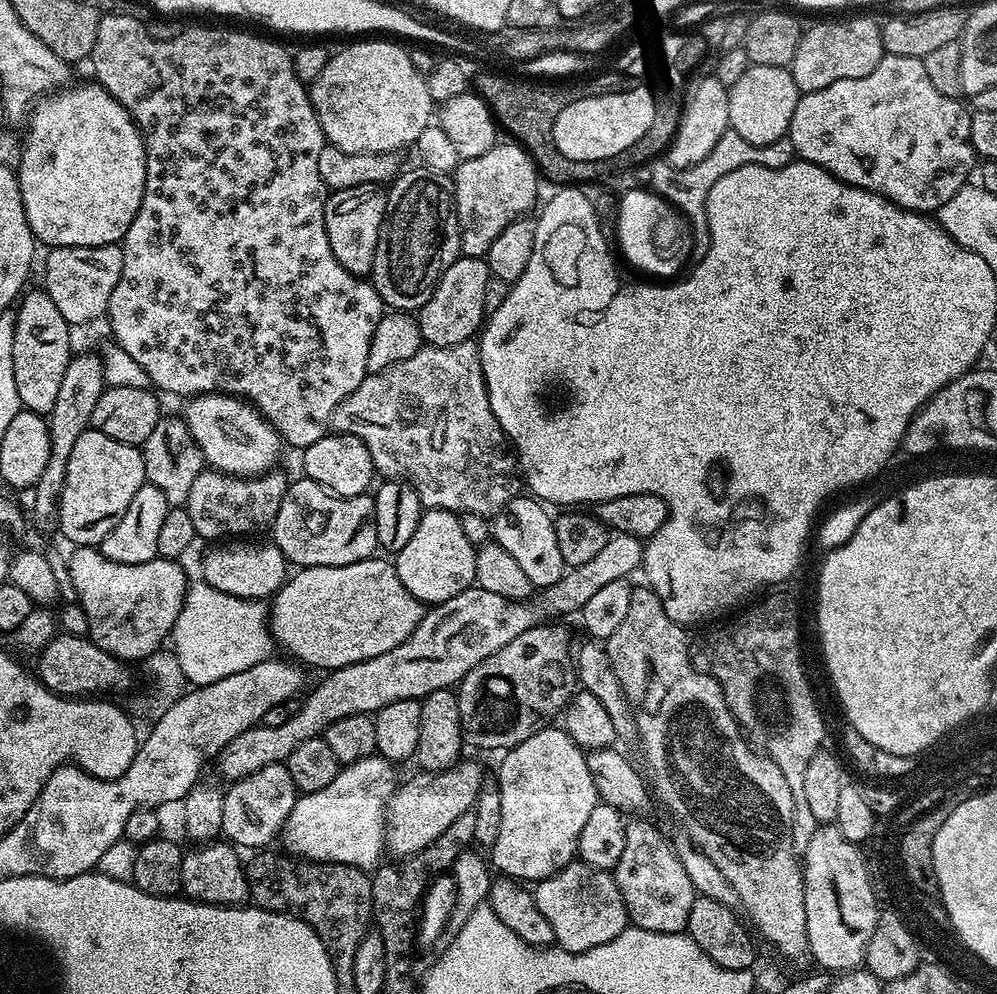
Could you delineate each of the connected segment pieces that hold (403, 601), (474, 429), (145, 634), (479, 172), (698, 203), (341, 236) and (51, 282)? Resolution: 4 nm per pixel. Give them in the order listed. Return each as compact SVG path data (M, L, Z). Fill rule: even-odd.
M380 559L350 566L300 568L296 577L285 580L271 601L273 641L301 665L313 664L323 670L378 658L378 654L406 642L422 622L426 608L402 586L395 563Z
M475 339L445 348L422 346L414 355L406 358L406 362L398 362L386 369L385 372L374 372L365 376L364 381L358 386L358 390L354 390L354 394L350 394L336 407L330 428L333 433L353 436L361 440L370 450L373 469L379 475L381 472L384 478L395 478L405 484L410 484L418 494L421 505L425 509L445 508L447 512L457 514L473 512L492 518L495 517L496 513L501 512L506 506L506 502L514 499L522 488L522 476L518 471L516 453L512 445L509 444L508 435L502 430L498 418L494 416L494 410L490 404L488 387L484 381L484 371L480 361L480 345Z
M80 546L68 560L68 580L88 619L87 639L121 662L147 661L169 639L184 605L190 577L172 558L123 564L100 553L99 547Z
M497 142L481 157L460 160L454 169L454 195L456 198L456 217L460 223L460 251L466 256L483 257L489 246L510 226L510 222L527 217L536 204L536 180L538 169L532 157L515 142Z
M727 130L722 133L717 145L710 150L710 154L704 160L688 169L673 172L668 176L668 189L672 192L672 204L687 217L692 227L693 242L697 247L707 248L712 239L708 229L707 195L710 194L711 187L723 175L730 174L732 170L738 170L747 164L764 164L767 168L783 168L790 160L787 151L779 152L781 149L774 144L768 144L765 148L756 148L742 134ZM788 155L788 156L787 156Z
M363 184L353 188L337 188L324 201L326 238L336 261L353 276L367 277L372 271L384 215L388 212L388 194L383 187Z
M107 244L106 246L94 246L93 248L53 248L47 254L48 261L44 264L44 291L54 298L54 306L62 310L62 318L66 318L69 326L76 324L88 324L105 315L108 311L110 294L114 294L114 286L118 286L118 278L122 274L123 247L120 244Z

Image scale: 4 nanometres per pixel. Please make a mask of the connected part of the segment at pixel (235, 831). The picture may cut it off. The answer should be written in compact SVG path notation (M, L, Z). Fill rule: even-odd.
M287 763L262 766L262 770L227 785L222 806L221 833L241 849L267 849L271 845L268 843L283 833L284 823L288 821L290 812L294 810L297 795L298 789L294 778L290 778Z

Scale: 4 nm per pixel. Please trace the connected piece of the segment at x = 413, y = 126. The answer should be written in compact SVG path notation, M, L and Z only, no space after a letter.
M360 38L355 42L357 44L348 44L340 53L333 55L328 61L328 65L322 70L322 74L318 74L316 80L311 81L310 95L312 98L312 108L316 112L318 122L324 131L324 139L331 147L342 150L346 154L374 154L375 156L382 156L385 154L399 153L399 148L411 149L415 145L417 138L422 130L433 123L432 108L434 108L434 101L430 96L430 90L427 88L426 76L415 69L411 62L411 54L407 47L403 48L403 43L397 42L392 38Z

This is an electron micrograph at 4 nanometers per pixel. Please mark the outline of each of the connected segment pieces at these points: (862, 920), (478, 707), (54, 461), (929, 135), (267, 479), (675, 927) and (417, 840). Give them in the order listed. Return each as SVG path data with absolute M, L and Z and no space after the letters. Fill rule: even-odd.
M835 823L820 824L812 832L804 852L802 848L802 871L804 873L804 901L806 902L806 934L811 959L816 959L821 969L829 972L846 972L861 967L861 945L871 931L873 906L868 891L868 876L864 873L860 857L863 851L851 844L841 834Z
M545 622L538 624L536 627L526 630L526 634L518 634L518 638L514 638L514 642L506 642L506 646L502 646L502 650L498 650L498 654L494 654L490 658L486 658L486 662L482 662L476 668L472 668L464 679L458 685L458 706L461 708L461 730L463 732L463 739L470 745L477 744L480 748L501 748L507 750L524 744L526 738L530 738L530 734L534 734L538 730L542 730L549 723L551 716L559 717L562 709L567 705L568 701L572 699L574 693L578 688L578 681L576 678L576 665L574 663L574 652L570 647L568 649L568 632L564 628L555 628L557 625L552 622Z
M84 352L73 355L66 366L66 374L62 374L62 387L58 390L58 399L54 402L54 410L47 417L52 450L50 462L46 464L42 477L30 490L30 520L33 526L44 536L56 532L59 527L59 503L61 490L64 489L66 466L70 462L70 450L74 450L74 442L78 442L78 434L82 434L92 422L94 406L105 392L104 361L99 355Z
M885 54L878 62L878 66L866 78L842 78L842 82L834 82L822 90L803 93L800 101L794 106L794 118L788 127L787 139L792 140L791 151L797 152L799 159L805 164L817 164L825 172L831 172L837 179L843 180L845 184L854 188L865 188L868 192L875 192L878 196L885 196L887 200L905 212L918 212L921 214L939 213L940 207L954 194L958 194L969 183L968 176L976 162L975 148L972 145L970 136L970 122L972 121L971 111L961 102L961 104L950 98L948 95L939 92L936 84L932 81L932 76L928 73L929 65L923 59L910 56L894 56Z
M202 470L194 478L194 486L190 486L187 509L194 521L196 536L222 536L218 538L248 538L251 532L267 533L278 514L278 506L282 506L282 498L286 494L289 477L284 477L280 470L265 472L262 476L227 476L224 472Z
M632 818L625 823L626 846L622 846L622 858L618 858L614 869L616 885L635 927L662 933L683 932L698 894L686 870L682 870L676 849L644 819L648 818Z
M465 759L444 772L417 771L413 780L397 787L390 798L384 826L384 842L389 853L396 858L412 856L418 850L430 846L450 822L473 811L480 788L486 779L484 768L476 760Z

